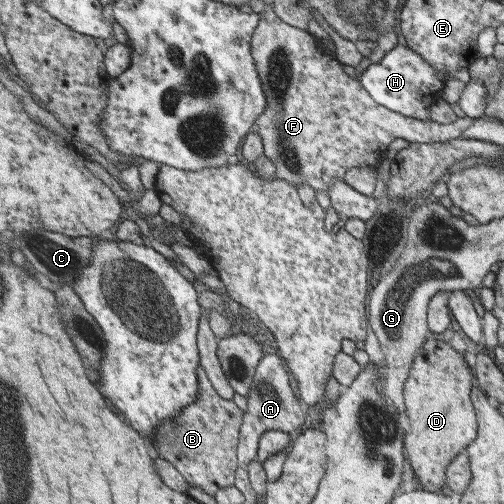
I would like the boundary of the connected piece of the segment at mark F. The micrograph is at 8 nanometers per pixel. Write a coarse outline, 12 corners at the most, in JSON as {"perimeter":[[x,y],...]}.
{"perimeter":[[270,7],[250,54],[276,178],[326,191],[451,124],[368,96]]}

